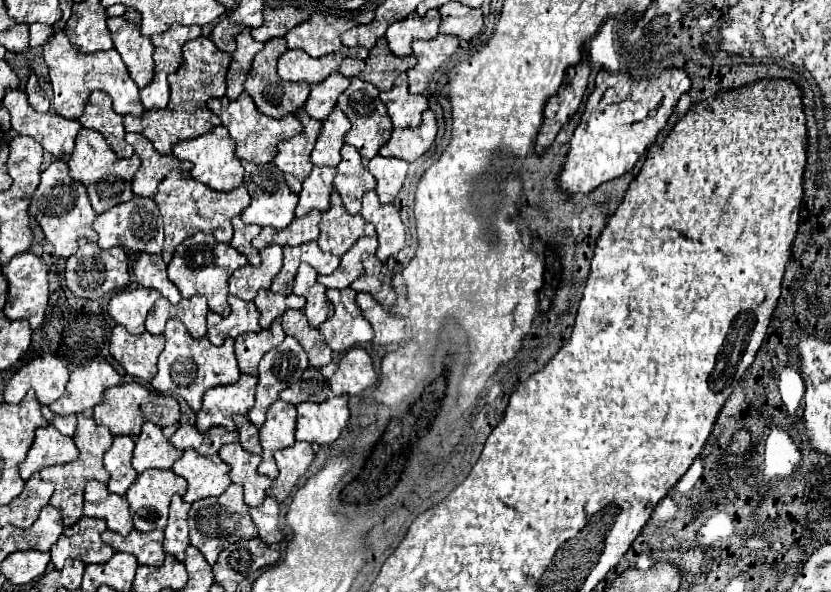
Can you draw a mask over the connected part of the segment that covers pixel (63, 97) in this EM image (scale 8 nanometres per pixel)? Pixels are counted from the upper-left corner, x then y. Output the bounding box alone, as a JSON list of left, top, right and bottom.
[44,31,144,119]

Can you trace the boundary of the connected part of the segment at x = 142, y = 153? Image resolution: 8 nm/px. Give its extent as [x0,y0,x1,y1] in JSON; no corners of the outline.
[126,133,182,197]

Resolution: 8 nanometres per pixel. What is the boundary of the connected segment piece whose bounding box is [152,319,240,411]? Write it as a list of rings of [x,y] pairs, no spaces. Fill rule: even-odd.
[[[170,319],[164,331],[164,337],[166,337],[166,347],[160,353],[158,373],[152,379],[152,387],[158,393],[170,393],[170,395],[182,397],[194,411],[200,411],[202,397],[208,389],[216,385],[236,383],[236,379],[240,377],[238,361],[234,355],[234,339],[226,339],[222,347],[214,347],[206,337],[204,339],[190,337],[184,323],[178,319]]]

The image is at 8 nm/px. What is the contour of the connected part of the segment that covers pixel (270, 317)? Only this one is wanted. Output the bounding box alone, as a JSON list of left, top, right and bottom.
[254,289,304,329]

